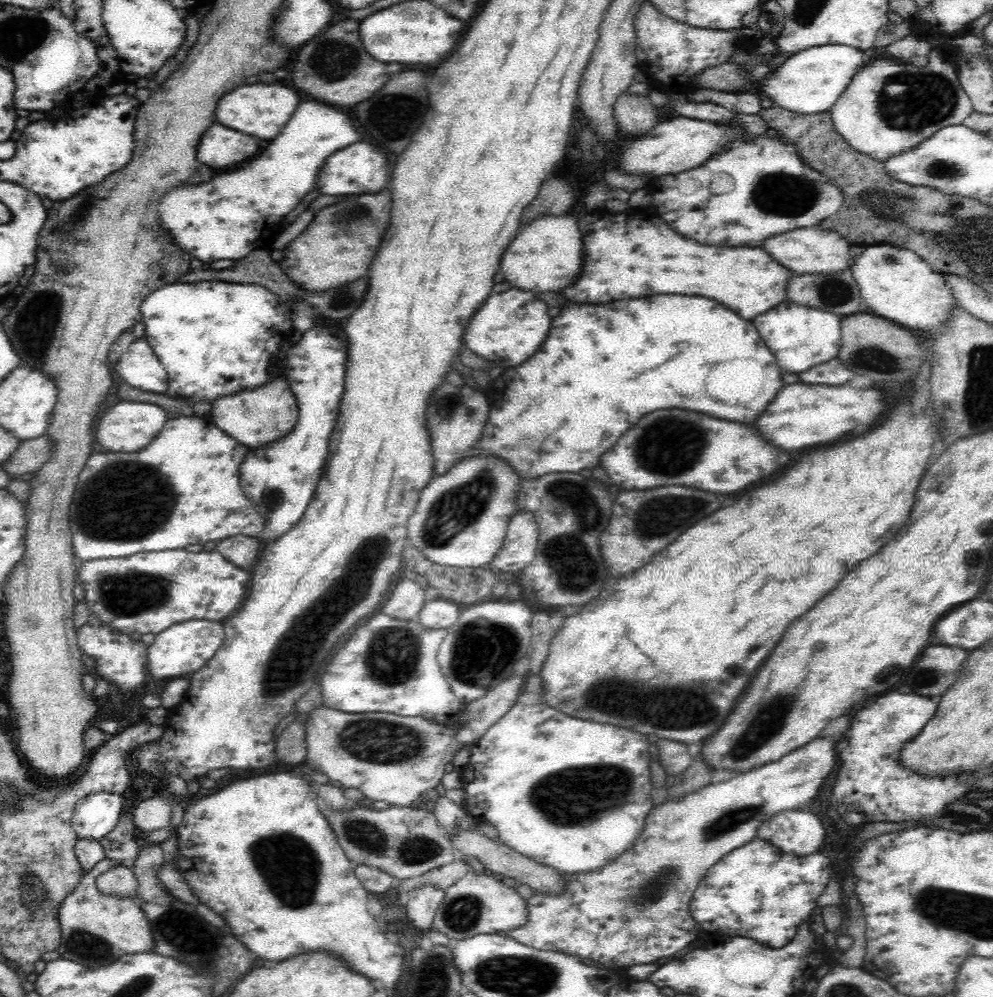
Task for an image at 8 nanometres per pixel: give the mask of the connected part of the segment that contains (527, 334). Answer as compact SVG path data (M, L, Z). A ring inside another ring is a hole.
M514 288L501 293L491 293L488 300L476 310L462 338L464 346L474 354L504 366L520 366L532 358L550 332L550 312L532 291Z

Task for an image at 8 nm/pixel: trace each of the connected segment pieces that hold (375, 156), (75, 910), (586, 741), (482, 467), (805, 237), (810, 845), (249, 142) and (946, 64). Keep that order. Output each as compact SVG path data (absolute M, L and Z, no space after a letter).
M356 142L338 154L332 154L318 176L318 190L328 196L338 194L376 194L388 186L388 160L382 152L378 152L370 142Z
M106 858L101 862L98 862L96 866L91 869L91 872L82 876L80 881L78 882L78 886L66 896L64 902L60 904L60 908L58 908L58 922L60 923L61 928L61 945L57 948L58 954L60 954L59 958L66 958L70 959L72 962L79 962L82 963L84 966L91 966L92 968L98 968L98 966L108 966L108 964L112 964L112 962L116 962L120 956L126 956L126 954L136 954L136 952L154 952L154 940L152 940L152 930L150 928L150 923L144 914L144 911L140 908L140 906L135 902L134 899L130 898L120 898L119 896L106 896L102 894L98 887L96 886L95 880L100 874L107 872L109 869L112 869L116 865L116 863L112 860Z
M542 702L531 705L520 703L512 705L512 708L494 726L491 726L480 740L477 740L471 746L469 762L466 768L462 768L459 772L461 786L466 796L463 803L466 814L476 821L488 822L488 824L496 827L502 844L523 854L528 859L538 862L540 865L555 869L560 874L591 872L615 862L620 854L624 854L628 848L632 848L634 840L639 837L639 834L645 828L647 815L653 810L650 794L650 790L652 790L650 754L648 754L648 740L646 740L644 734L624 730L624 728L618 728L618 726L576 720L576 718L570 718L570 716L566 716L566 714L562 714L562 712L550 708Z
M496 456L461 459L423 488L408 520L407 540L428 560L442 566L490 565L506 538L509 520L517 513L514 496L522 480L508 462Z
M806 228L806 230L792 230L780 236L774 236L764 242L764 250L788 270L794 270L794 275L802 274L832 274L840 270L850 270L854 264L854 256L850 255L850 244L834 232Z
M792 810L779 813L770 819L762 820L761 826L758 828L756 838L762 839L763 841L768 841L770 844L786 851L788 854L793 854L796 856L810 856L810 854L820 852L820 850L817 850L821 848L822 844L824 844L824 834L825 829L816 814Z
M214 124L202 134L196 158L210 168L232 168L258 154L258 142L237 130Z
M932 48L928 54L928 60L925 67L915 66L911 62L892 64L886 60L874 60L870 64L866 62L862 66L862 70L858 70L852 76L850 84L834 103L829 114L835 129L854 150L883 163L886 158L906 152L920 142L928 140L941 128L962 124L970 117L973 104L969 96L962 90L955 66L951 63L949 51L946 51L945 48Z

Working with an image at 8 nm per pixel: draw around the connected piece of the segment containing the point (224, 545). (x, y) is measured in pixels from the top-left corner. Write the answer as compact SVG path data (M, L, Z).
M235 535L218 544L218 552L238 568L250 568L258 556L258 540L256 537Z

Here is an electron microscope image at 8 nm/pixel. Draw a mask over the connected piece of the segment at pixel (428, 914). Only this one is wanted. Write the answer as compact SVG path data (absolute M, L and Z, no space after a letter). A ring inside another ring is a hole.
M420 886L408 892L405 899L406 914L408 920L413 922L412 926L422 931L422 934L434 930L434 916L439 904L442 902L444 890L433 886Z

